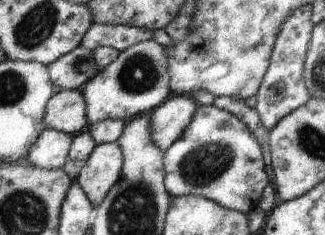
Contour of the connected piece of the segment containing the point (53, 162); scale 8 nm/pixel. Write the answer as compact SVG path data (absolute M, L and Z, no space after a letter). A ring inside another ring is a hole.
M44 127L28 153L27 159L45 170L58 170L67 163L74 135Z

